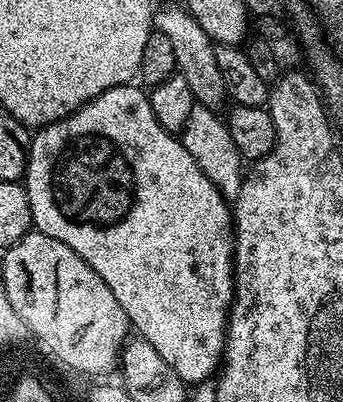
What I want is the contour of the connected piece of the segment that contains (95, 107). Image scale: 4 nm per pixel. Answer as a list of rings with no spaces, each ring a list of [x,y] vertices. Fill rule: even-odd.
[[[136,84],[115,86],[102,92],[94,100],[90,100],[81,110],[76,110],[66,118],[59,118],[49,126],[41,126],[31,135],[27,148],[27,170],[23,176],[23,184],[30,196],[30,212],[32,225],[46,236],[54,236],[54,240],[62,240],[66,248],[74,248],[102,280],[114,292],[114,300],[122,304],[122,312],[126,312],[131,329],[139,337],[154,344],[158,356],[174,368],[174,372],[185,384],[204,382],[217,373],[224,356],[224,339],[228,328],[228,312],[232,305],[232,280],[234,277],[234,214],[223,194],[214,183],[207,178],[205,172],[195,162],[193,156],[183,146],[181,139],[171,134],[158,120],[152,111],[152,105],[145,91],[140,91]]]

